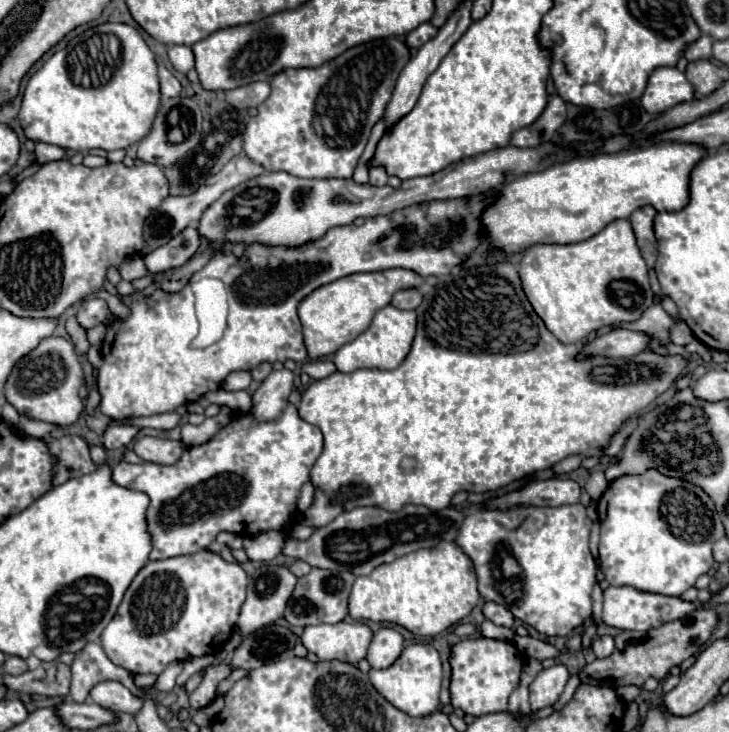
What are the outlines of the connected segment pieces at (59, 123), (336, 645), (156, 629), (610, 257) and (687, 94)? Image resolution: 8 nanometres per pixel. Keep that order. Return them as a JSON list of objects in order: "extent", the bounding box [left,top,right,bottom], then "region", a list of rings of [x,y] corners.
[{"extent":[19,22,159,152],"region":[[[105,22],[69,40],[63,50],[57,50],[29,78],[19,110],[19,122],[25,136],[33,142],[73,148],[77,152],[89,152],[93,148],[109,152],[117,148],[127,148],[129,144],[143,140],[155,120],[157,108],[159,78],[155,54],[149,50],[149,46],[135,28],[127,24]]]},{"extent":[301,622,371,664],"region":[[[339,622],[307,626],[301,634],[303,646],[319,660],[339,660],[357,664],[365,658],[371,630],[363,622]]]},{"extent":[101,550,249,674],"region":[[[201,550],[193,556],[147,562],[133,578],[117,614],[103,630],[101,646],[113,664],[129,670],[131,674],[161,674],[171,662],[213,654],[213,646],[219,650],[237,628],[237,616],[245,602],[247,582],[249,576],[241,564],[225,562],[221,554],[211,550]]]},{"extent":[519,220,653,344],"region":[[[613,220],[585,242],[527,248],[519,276],[533,310],[563,344],[579,344],[601,326],[639,320],[653,304],[649,268],[635,244],[629,220]]]},{"extent":[641,68,693,114],"region":[[[657,68],[649,76],[641,104],[649,114],[661,114],[679,102],[693,100],[693,86],[677,68]]]}]

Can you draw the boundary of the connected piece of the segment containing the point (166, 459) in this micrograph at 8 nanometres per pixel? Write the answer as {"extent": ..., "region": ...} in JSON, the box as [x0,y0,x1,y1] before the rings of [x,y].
{"extent":[133,436,187,466],"region":[[[145,436],[145,438],[137,440],[133,450],[145,462],[165,466],[165,464],[175,464],[181,458],[181,452],[185,452],[185,448],[187,446],[183,442],[177,442],[177,440],[163,440],[163,438]]]}

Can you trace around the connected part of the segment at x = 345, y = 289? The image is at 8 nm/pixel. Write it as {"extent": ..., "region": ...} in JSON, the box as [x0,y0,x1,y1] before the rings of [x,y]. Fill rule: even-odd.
{"extent":[299,268,423,360],"region":[[[393,268],[383,272],[369,272],[369,274],[351,274],[331,284],[325,284],[313,290],[305,300],[299,304],[299,320],[303,326],[305,348],[311,360],[327,358],[335,354],[341,346],[353,342],[365,328],[371,324],[377,310],[387,306],[393,294],[401,288],[419,288],[423,278],[413,270]]]}

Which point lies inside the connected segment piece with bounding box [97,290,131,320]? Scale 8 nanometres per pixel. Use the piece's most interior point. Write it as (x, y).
(118, 310)

